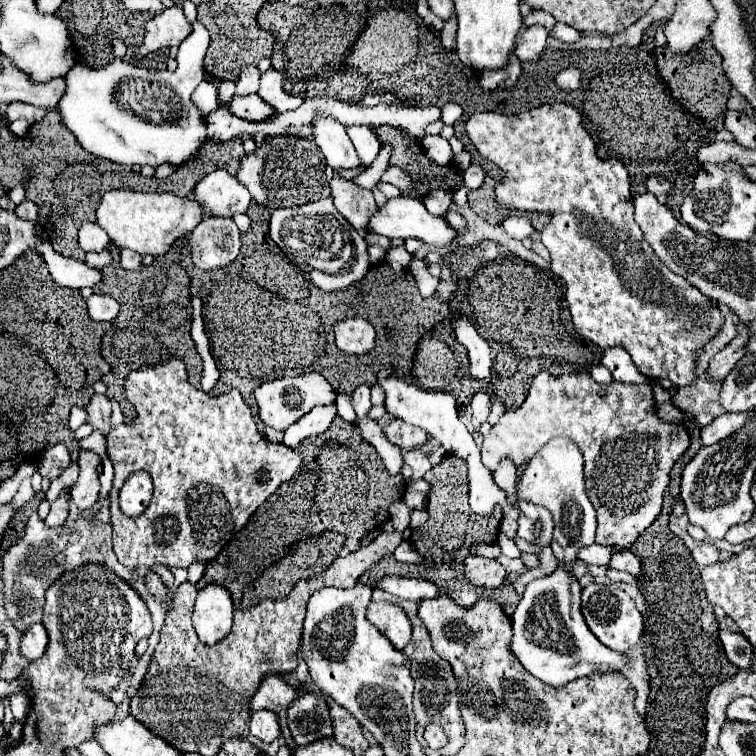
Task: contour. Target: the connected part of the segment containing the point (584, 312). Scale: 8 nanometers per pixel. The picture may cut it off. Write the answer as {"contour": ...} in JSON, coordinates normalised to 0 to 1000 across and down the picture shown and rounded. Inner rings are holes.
{"contour":[[[734,135],[687,153],[634,148],[618,159],[615,172],[631,201],[668,228],[668,235],[655,246],[655,265],[660,272],[731,283],[729,294],[716,307],[716,317],[729,336],[729,357],[747,370],[747,394],[763,442],[792,460],[824,458],[856,500],[882,500],[896,511],[917,508],[922,503],[919,481],[927,460],[956,434],[959,418],[927,384],[877,352],[858,320],[853,320],[837,288],[829,225],[819,212],[795,212],[790,206],[787,188],[774,172],[766,146]]]}

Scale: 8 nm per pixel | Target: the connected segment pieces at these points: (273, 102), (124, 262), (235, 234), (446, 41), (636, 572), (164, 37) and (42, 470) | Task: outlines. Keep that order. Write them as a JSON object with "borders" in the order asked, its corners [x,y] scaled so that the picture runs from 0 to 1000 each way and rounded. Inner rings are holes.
{"borders":[[[[356,90],[351,98],[345,98],[345,108],[343,108],[343,122],[348,135],[353,135],[356,140],[361,140],[366,148],[382,148],[390,146],[401,138],[401,130],[396,127],[382,127],[374,119],[374,101]]],[[[160,331],[160,352],[168,354],[168,357],[184,357],[189,349],[187,349],[187,339],[173,333],[173,331]]],[[[269,286],[253,307],[253,344],[266,357],[306,349],[319,328],[316,304],[306,288]]],[[[597,24],[594,29],[589,29],[589,34],[583,40],[582,50],[586,61],[593,66],[601,66],[603,63],[604,26],[602,24]]],[[[816,728],[816,730],[811,733],[806,749],[813,751],[813,754],[832,757],[832,759],[837,759],[837,762],[843,762],[843,765],[851,762],[851,743],[848,743],[848,738],[843,738],[843,735],[840,735],[837,730],[832,730],[832,728],[827,728],[827,730]]],[[[226,8],[210,16],[192,34],[192,53],[181,69],[181,77],[192,77],[194,69],[205,69],[218,61],[237,61],[253,45],[253,32],[245,26],[242,11]]],[[[73,587],[70,593],[65,593],[65,595],[57,598],[54,611],[52,611],[52,627],[57,632],[73,635],[75,630],[81,630],[81,624],[91,614],[94,614],[94,606],[91,606],[91,598],[89,598],[86,587]]]]}

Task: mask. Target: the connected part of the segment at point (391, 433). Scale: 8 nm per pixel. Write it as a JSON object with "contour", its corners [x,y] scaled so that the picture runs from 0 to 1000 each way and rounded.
{"contour":[[[520,553],[509,566],[509,577],[528,590],[530,595],[546,595],[552,590],[560,590],[565,585],[565,574],[544,561],[536,561],[530,553]]]}

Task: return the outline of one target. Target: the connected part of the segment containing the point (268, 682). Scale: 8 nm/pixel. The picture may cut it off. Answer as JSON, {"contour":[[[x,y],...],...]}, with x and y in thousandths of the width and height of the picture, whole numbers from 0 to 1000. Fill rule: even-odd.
{"contour":[[[353,894],[343,913],[337,915],[337,921],[332,923],[332,939],[345,939],[345,937],[353,937],[353,939],[361,939],[369,952],[372,952],[372,966],[374,966],[374,974],[380,979],[380,987],[385,984],[385,997],[390,995],[390,981],[388,976],[382,974],[382,960],[380,960],[380,939],[382,934],[398,923],[401,918],[406,918],[409,913],[403,907],[396,907],[396,910],[388,910],[380,899],[374,899],[374,894]]]}

